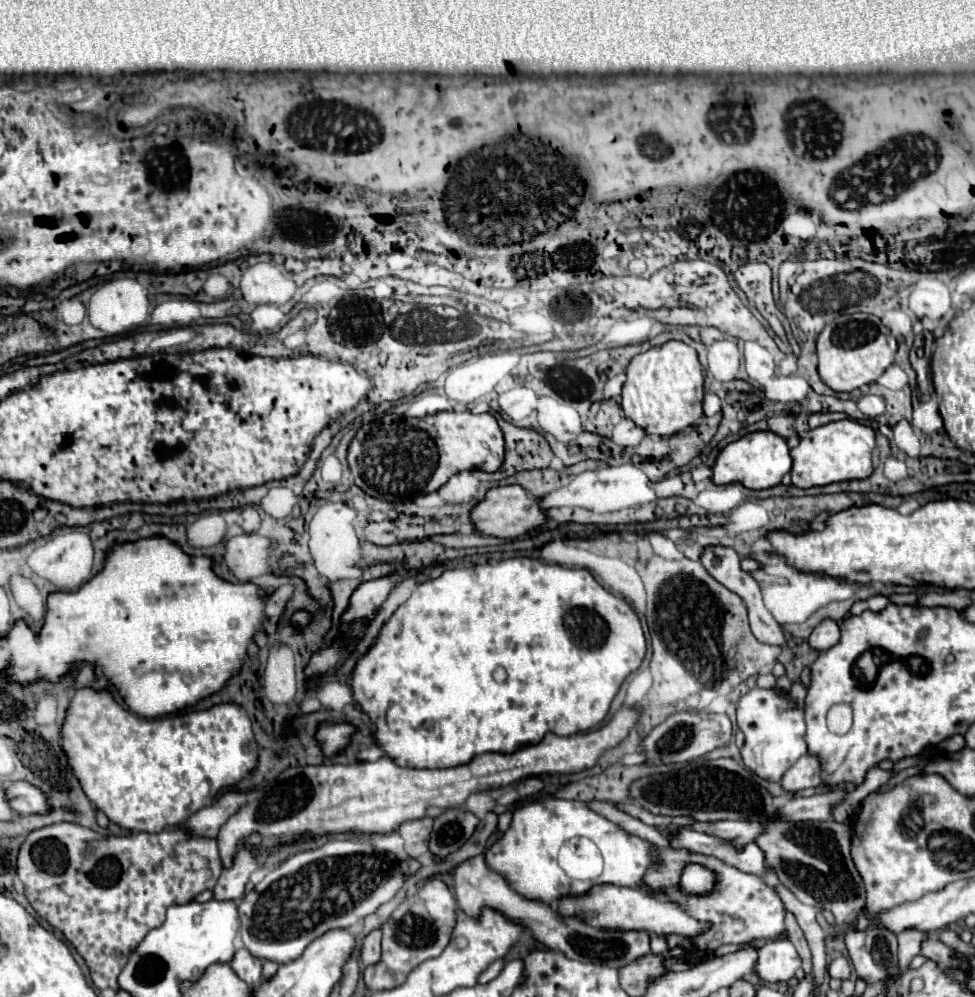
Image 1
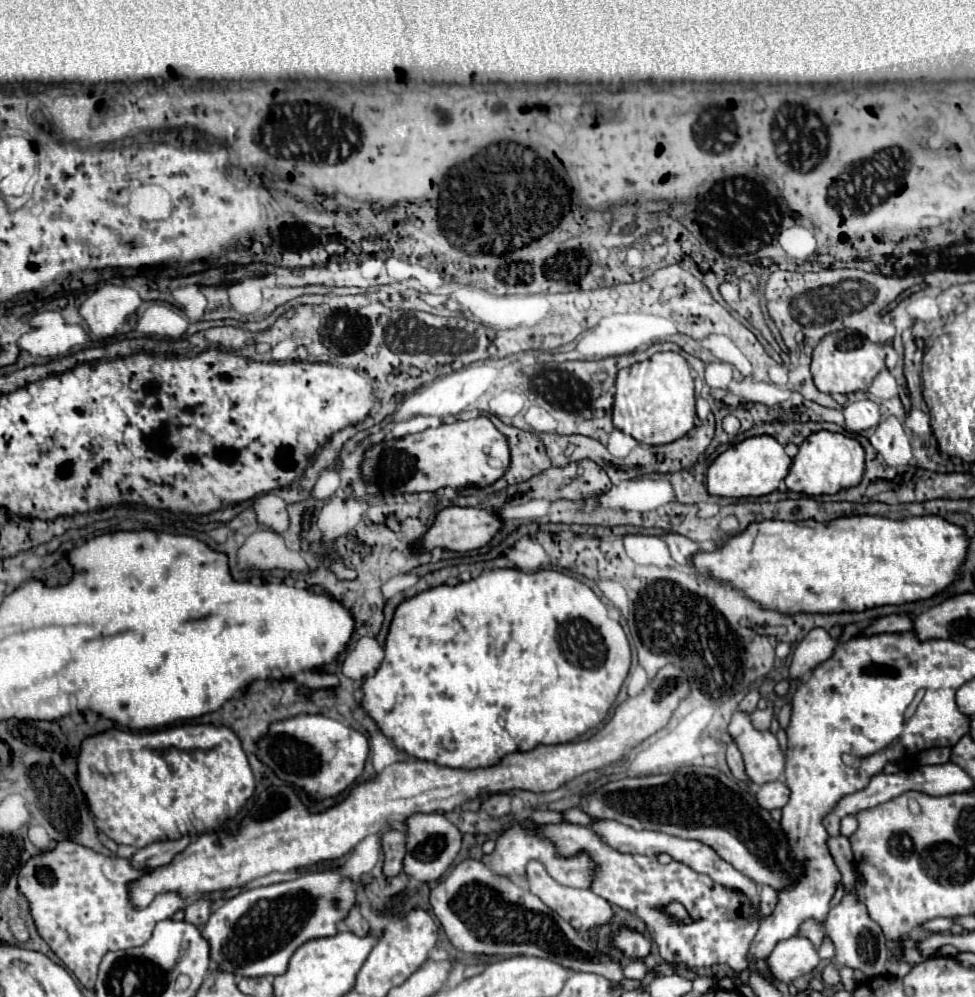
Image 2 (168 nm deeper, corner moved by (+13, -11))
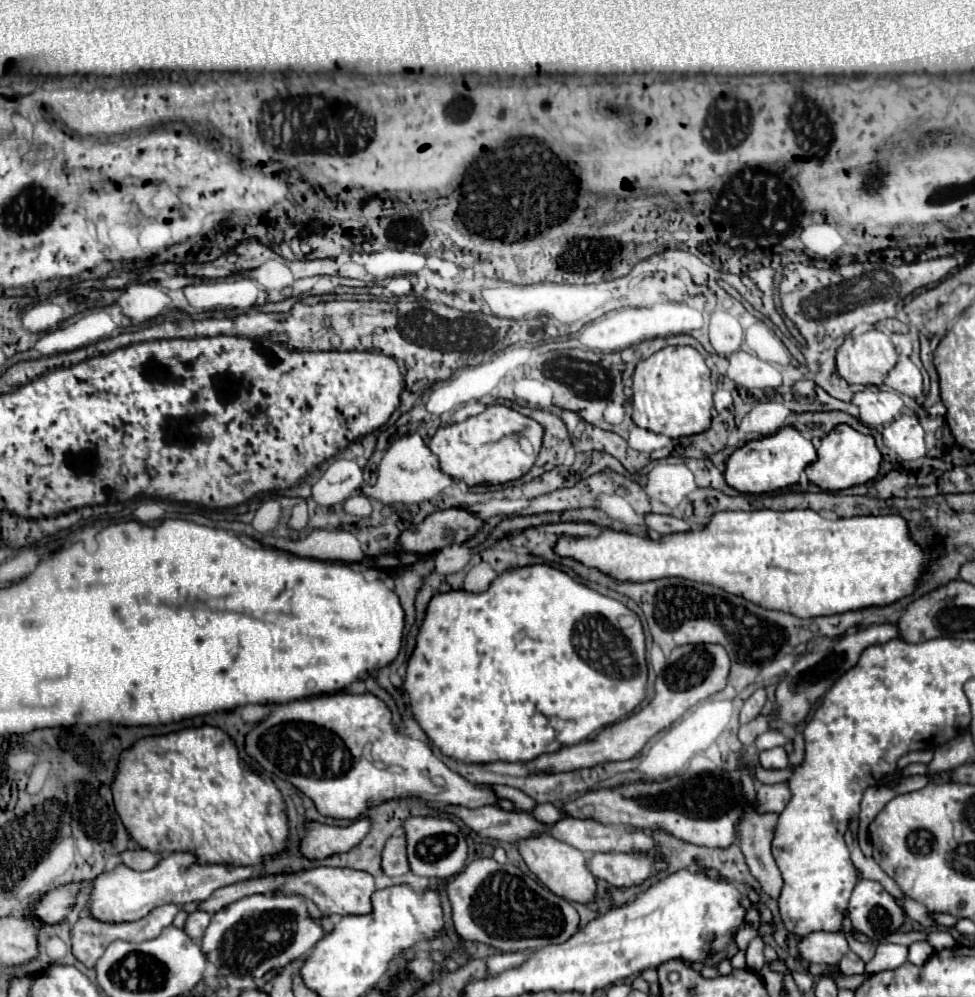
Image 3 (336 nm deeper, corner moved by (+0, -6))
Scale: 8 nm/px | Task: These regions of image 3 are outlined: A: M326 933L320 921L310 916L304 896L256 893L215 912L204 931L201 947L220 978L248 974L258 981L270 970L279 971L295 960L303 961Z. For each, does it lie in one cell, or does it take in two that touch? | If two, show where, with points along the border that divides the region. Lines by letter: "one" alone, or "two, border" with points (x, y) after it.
A: one

